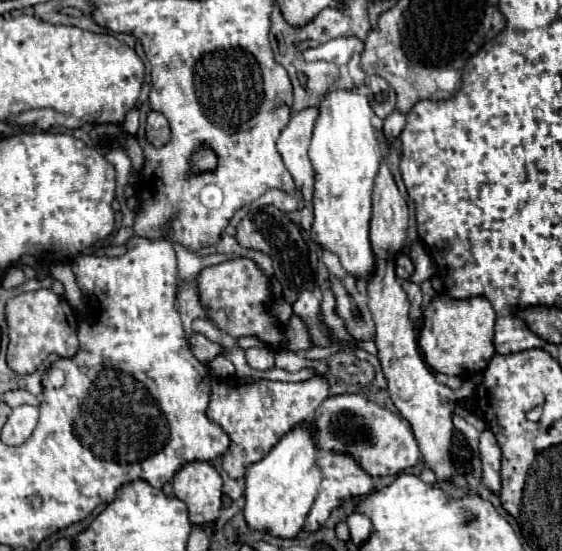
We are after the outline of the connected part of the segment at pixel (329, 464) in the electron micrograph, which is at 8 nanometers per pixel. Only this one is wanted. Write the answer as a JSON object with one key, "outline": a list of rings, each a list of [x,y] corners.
{"outline":[[[320,453],[316,463],[320,465],[322,469],[322,485],[318,489],[318,495],[316,495],[316,501],[308,513],[308,519],[306,519],[306,525],[304,525],[304,531],[316,531],[320,529],[326,519],[330,517],[332,509],[336,509],[342,501],[350,499],[350,497],[360,497],[360,495],[368,495],[374,491],[374,479],[364,473],[362,469],[358,469],[356,461],[350,457],[350,455],[340,455],[340,453]]]}

